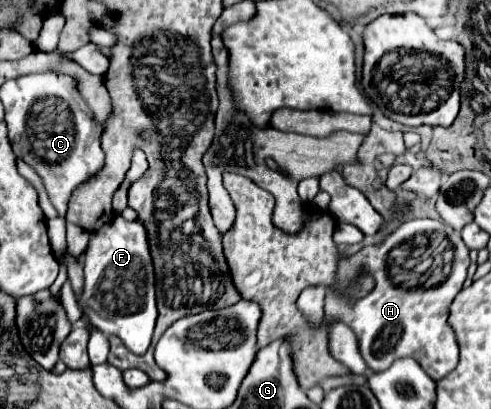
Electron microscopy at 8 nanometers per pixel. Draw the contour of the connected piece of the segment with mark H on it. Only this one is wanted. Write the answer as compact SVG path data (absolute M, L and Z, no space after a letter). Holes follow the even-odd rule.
M431 219L405 221L387 239L367 245L355 257L347 257L341 263L335 285L326 292L324 312L355 331L361 355L371 373L389 369L399 357L413 357L431 379L439 381L455 369L459 359L459 347L447 317L449 305L463 287L469 263L469 249L449 225ZM403 241L407 241L407 247L397 247ZM361 267L369 267L377 285L367 297L351 305L341 289L358 278ZM393 333L399 337L391 343Z

